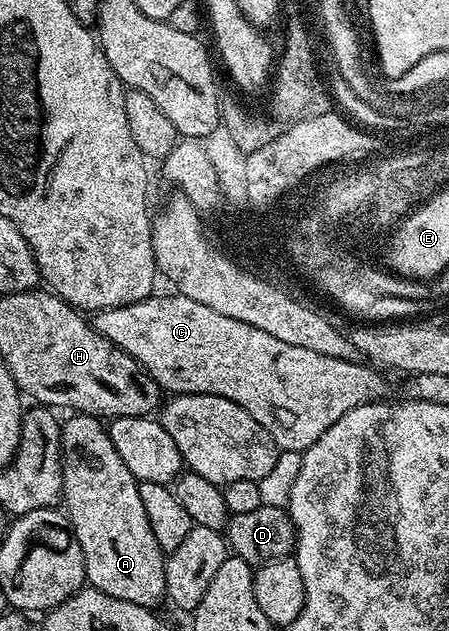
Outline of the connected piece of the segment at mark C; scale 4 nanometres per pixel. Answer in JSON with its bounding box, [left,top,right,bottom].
[95,295,381,454]

